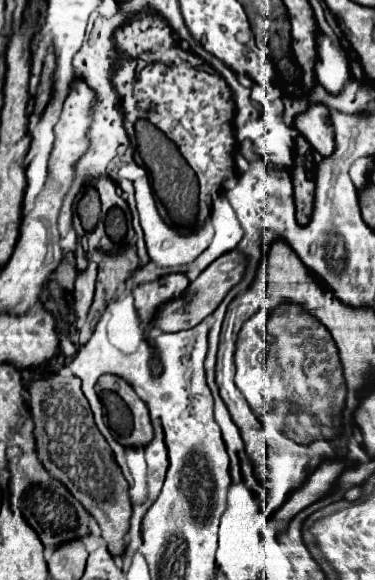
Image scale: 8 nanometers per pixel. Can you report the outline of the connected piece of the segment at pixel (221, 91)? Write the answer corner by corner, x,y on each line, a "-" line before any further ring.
136,16
136,20
116,32
116,46
120,62
114,72
114,86
122,98
122,108
132,124
140,118
148,120
178,146
196,172
202,200
200,222
204,222
214,196
222,192
224,182
236,172
232,92
210,64
176,46
170,26
160,16

